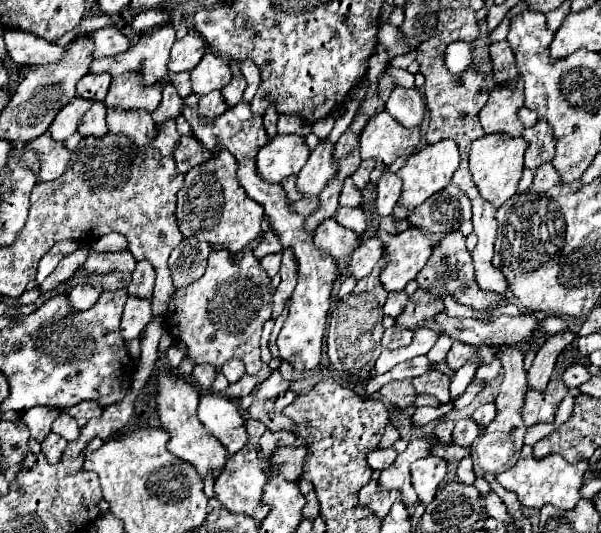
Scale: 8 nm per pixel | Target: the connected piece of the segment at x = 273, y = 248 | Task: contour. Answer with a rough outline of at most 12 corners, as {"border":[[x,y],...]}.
{"border":[[273,230],[261,238],[253,256],[283,252],[279,236]]}

